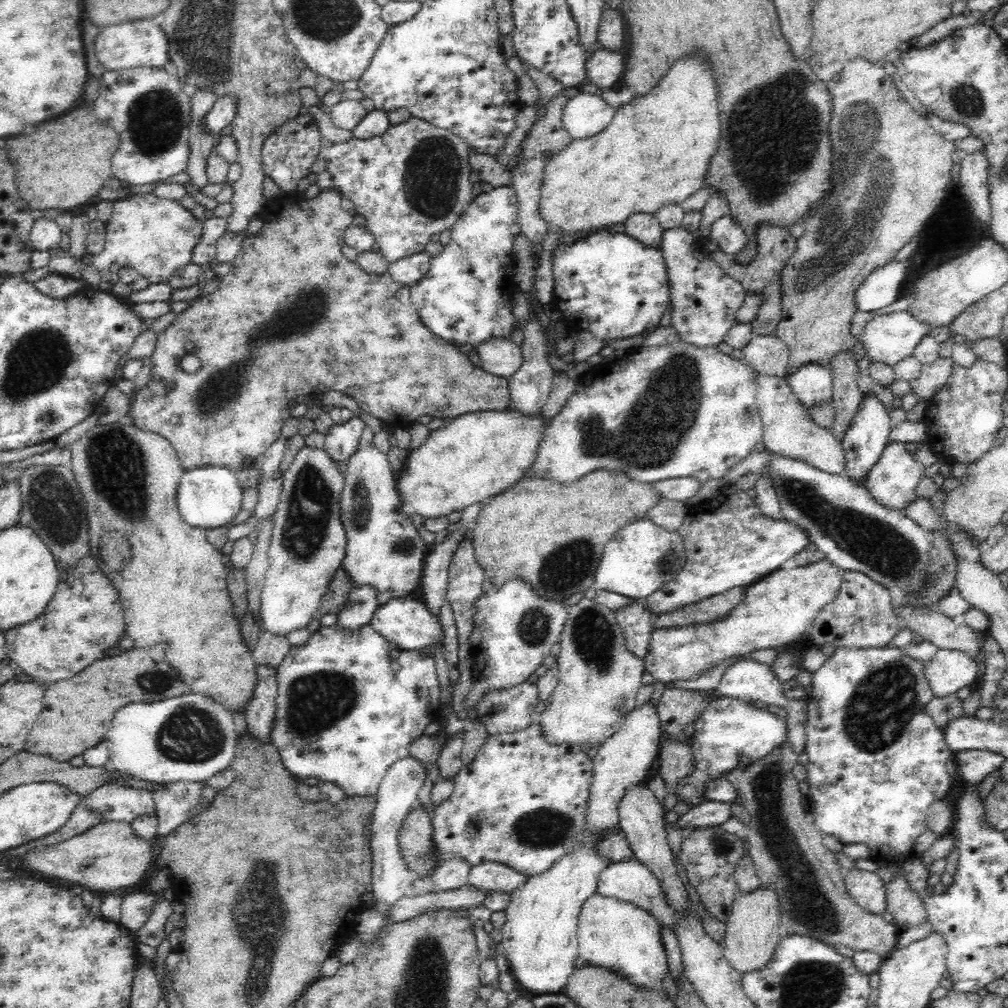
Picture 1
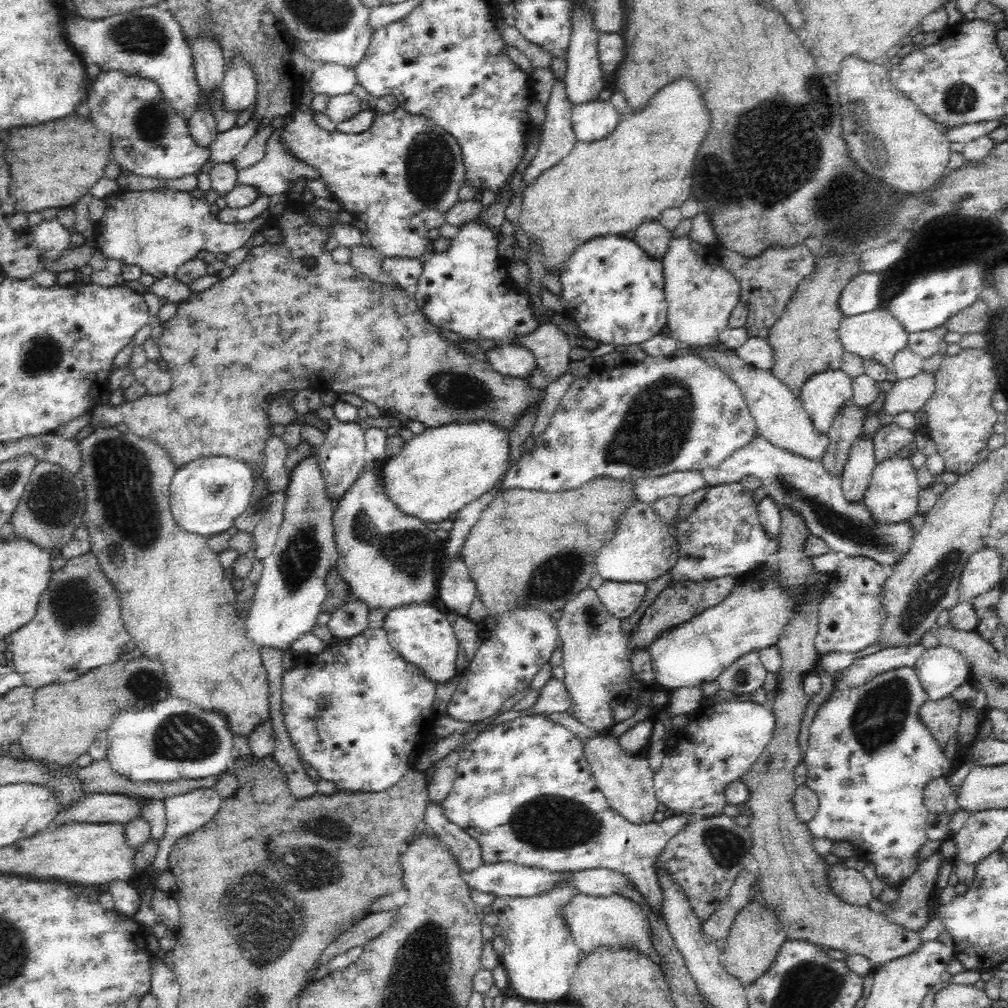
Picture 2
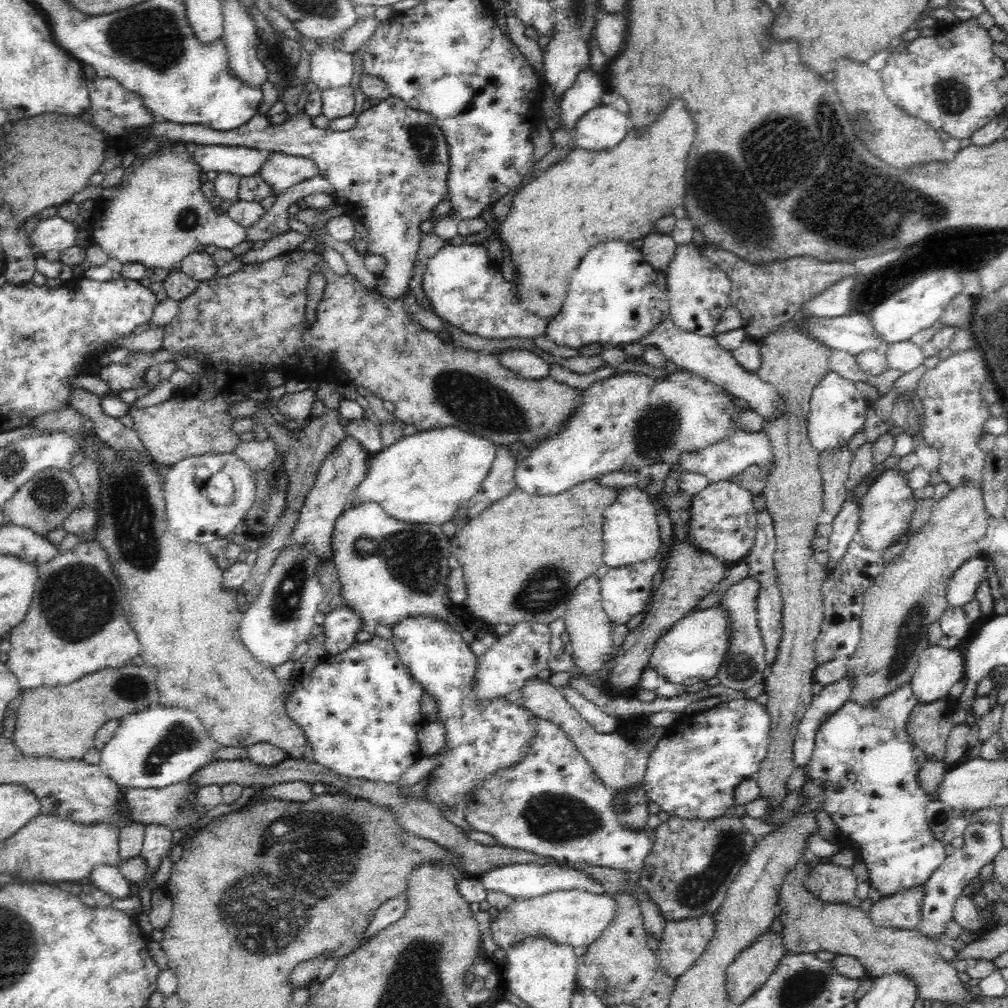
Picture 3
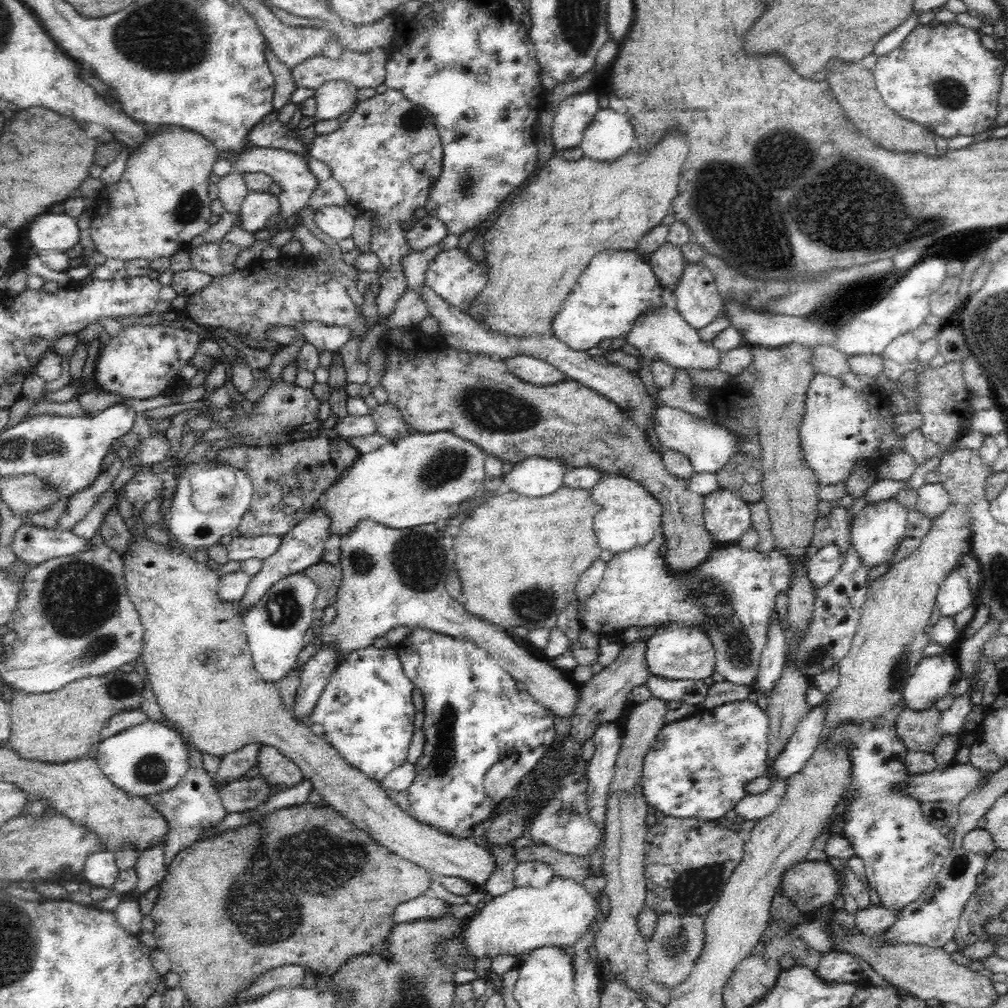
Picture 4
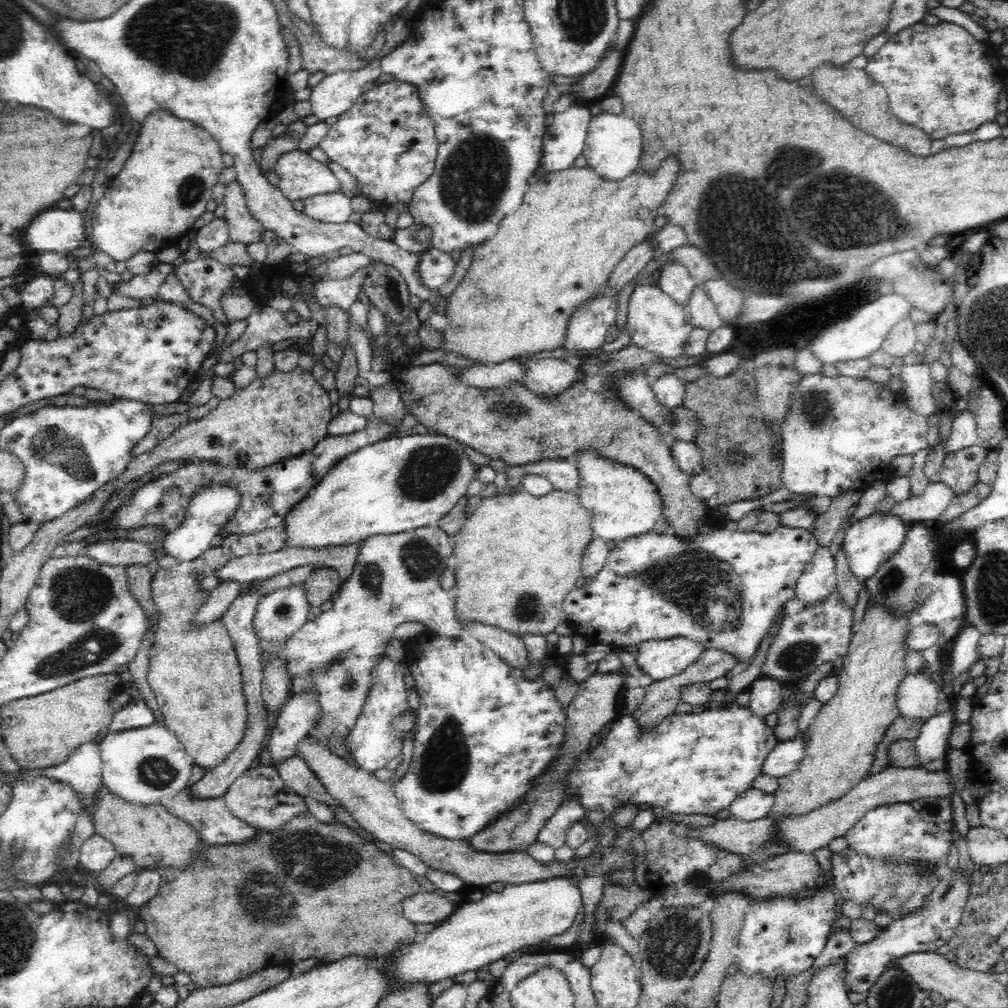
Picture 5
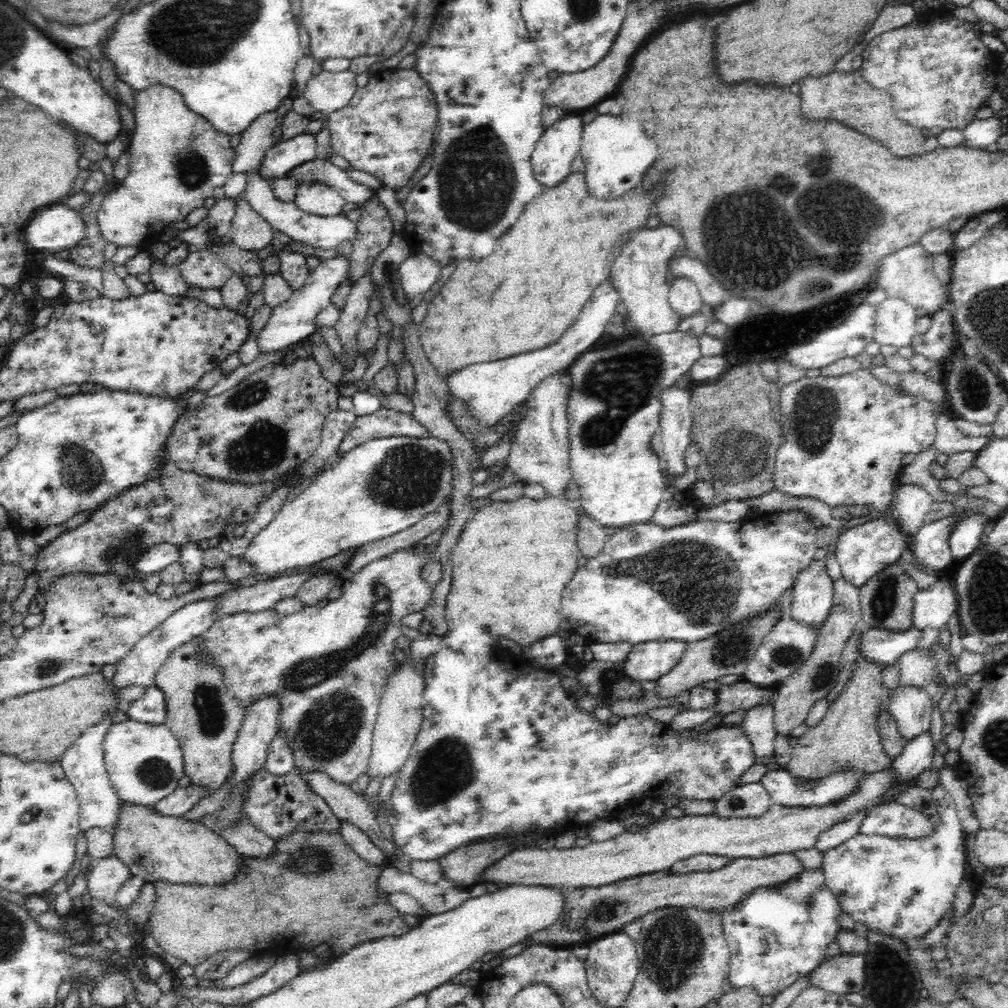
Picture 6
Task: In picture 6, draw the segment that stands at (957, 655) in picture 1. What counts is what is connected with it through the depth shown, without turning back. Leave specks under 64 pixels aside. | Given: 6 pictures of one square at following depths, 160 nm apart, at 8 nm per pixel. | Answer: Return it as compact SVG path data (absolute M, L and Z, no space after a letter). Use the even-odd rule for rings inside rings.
M899 686L890 694L888 711L896 720L900 735L909 741L930 729L934 707L930 693L926 689L917 686Z

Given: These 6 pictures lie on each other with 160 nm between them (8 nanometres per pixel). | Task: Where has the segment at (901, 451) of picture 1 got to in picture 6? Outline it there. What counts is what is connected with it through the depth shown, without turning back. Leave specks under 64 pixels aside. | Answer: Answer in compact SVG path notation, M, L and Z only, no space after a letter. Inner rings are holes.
M880 518L847 529L834 545L842 578L857 588L864 586L870 578L874 578L874 575L896 562L902 556L902 550L908 546L908 535L898 528L897 523Z

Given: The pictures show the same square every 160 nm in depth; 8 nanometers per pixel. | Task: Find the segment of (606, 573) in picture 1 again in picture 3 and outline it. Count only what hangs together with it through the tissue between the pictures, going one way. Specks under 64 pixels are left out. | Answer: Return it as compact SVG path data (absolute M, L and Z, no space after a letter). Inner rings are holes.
M635 486L616 489L616 500L603 512L603 563L608 566L608 569L644 562L658 554L662 546L662 538L660 538L660 526L656 521L656 509L649 492Z

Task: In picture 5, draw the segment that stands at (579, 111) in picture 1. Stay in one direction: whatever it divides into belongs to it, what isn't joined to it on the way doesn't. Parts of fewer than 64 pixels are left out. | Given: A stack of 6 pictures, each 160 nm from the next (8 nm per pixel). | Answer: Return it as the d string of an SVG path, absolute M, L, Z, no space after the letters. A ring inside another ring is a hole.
M602 112L593 116L583 151L587 166L608 181L619 181L630 173L640 170L642 148L638 130L640 130L639 124L625 118L623 114Z

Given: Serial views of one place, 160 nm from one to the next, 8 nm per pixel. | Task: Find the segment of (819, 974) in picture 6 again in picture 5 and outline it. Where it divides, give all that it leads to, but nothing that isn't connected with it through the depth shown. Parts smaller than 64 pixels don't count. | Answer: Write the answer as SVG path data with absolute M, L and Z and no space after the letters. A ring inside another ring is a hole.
M959 865L957 870L945 869L921 911L899 916L885 926L876 938L856 945L852 952L844 956L846 989L867 994L872 985L880 980L880 974L893 959L899 959L915 952L934 952L943 944L948 944L960 924L964 906L971 893L971 882L970 871L964 866Z

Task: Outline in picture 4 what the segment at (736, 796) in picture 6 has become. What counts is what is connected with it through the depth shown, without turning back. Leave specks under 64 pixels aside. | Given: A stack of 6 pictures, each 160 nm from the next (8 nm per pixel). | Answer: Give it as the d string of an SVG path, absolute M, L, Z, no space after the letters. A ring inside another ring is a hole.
M772 778L770 788L762 794L747 794L742 800L738 801L735 811L744 820L760 820L772 814L780 800L784 798L786 781L780 778Z

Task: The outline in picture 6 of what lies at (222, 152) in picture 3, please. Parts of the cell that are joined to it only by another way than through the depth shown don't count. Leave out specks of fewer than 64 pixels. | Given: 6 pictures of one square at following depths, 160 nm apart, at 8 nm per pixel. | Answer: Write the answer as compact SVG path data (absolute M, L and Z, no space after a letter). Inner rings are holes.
M313 159L304 162L302 166L296 166L294 170L290 170L286 177L291 178L296 186L300 186L300 182L321 182L339 192L347 202L353 202L358 206L376 197L377 189L354 182L347 175L346 170L326 160Z

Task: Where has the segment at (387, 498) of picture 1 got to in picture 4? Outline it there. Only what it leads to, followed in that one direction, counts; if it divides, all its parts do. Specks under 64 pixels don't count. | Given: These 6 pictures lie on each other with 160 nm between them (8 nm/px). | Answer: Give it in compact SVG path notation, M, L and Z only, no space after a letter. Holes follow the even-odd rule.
M360 519L355 527L346 534L340 535L340 562L342 582L337 593L337 616L328 624L320 623L322 649L335 646L338 653L338 664L347 654L354 650L362 650L374 646L376 638L386 637L388 630L399 626L427 628L447 636L472 642L482 648L504 670L516 680L524 683L525 691L542 707L552 711L554 717L572 720L578 701L578 689L574 681L568 681L562 670L556 668L551 660L535 656L514 636L503 628L479 620L470 615L462 602L450 598L446 591L448 574L456 568L456 551L454 550L455 532L445 521L438 521L427 525L418 525L409 529L395 529L379 525L370 519Z

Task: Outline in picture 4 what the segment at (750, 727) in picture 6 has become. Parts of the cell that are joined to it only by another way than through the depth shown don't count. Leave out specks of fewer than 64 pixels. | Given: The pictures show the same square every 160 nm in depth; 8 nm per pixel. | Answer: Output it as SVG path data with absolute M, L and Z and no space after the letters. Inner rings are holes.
M776 611L772 614L769 629L768 642L761 655L758 676L751 685L756 693L762 692L766 696L771 693L771 688L774 688L780 674L783 673L787 656L786 629L780 624Z

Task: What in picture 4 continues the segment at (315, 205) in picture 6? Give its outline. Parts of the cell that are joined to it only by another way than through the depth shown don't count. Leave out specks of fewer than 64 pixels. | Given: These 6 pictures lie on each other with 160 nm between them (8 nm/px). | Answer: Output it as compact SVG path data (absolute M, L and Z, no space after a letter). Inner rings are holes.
M327 205L314 213L316 225L330 238L338 242L352 237L355 216L346 206Z

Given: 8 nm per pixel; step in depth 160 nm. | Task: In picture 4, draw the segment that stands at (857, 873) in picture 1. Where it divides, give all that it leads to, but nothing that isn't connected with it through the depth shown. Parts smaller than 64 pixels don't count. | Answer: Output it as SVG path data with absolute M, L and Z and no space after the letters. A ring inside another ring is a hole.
M827 861L796 862L792 868L782 874L782 880L778 886L778 891L783 891L802 913L816 911L825 904L832 904L838 894L843 894L844 890L838 881L838 872Z

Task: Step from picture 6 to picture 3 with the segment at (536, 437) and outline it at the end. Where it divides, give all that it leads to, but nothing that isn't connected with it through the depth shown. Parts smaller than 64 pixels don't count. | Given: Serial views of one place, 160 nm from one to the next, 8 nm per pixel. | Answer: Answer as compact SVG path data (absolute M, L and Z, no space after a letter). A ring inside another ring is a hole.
M510 348L499 355L499 361L504 368L524 379L536 381L550 376L550 364L538 354L526 349Z

